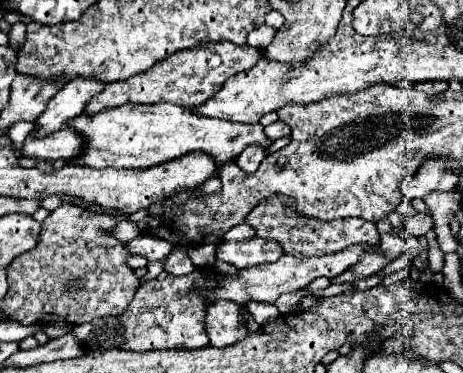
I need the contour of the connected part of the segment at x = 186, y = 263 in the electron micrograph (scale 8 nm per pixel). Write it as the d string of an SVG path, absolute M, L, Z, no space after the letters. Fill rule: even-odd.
M175 247L175 249L171 251L171 255L165 259L163 269L165 269L169 275L181 277L181 275L189 275L189 273L195 269L195 265L191 263L191 259L187 257L187 253L185 253L183 249Z

